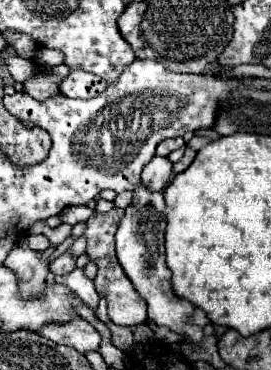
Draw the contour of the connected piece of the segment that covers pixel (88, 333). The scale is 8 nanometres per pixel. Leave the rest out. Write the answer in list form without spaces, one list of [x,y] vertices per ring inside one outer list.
[[[75,317],[67,325],[57,325],[57,323],[45,325],[43,329],[39,329],[39,335],[49,337],[55,343],[69,345],[69,347],[77,349],[79,353],[99,351],[99,345],[101,345],[99,331],[81,317]]]

